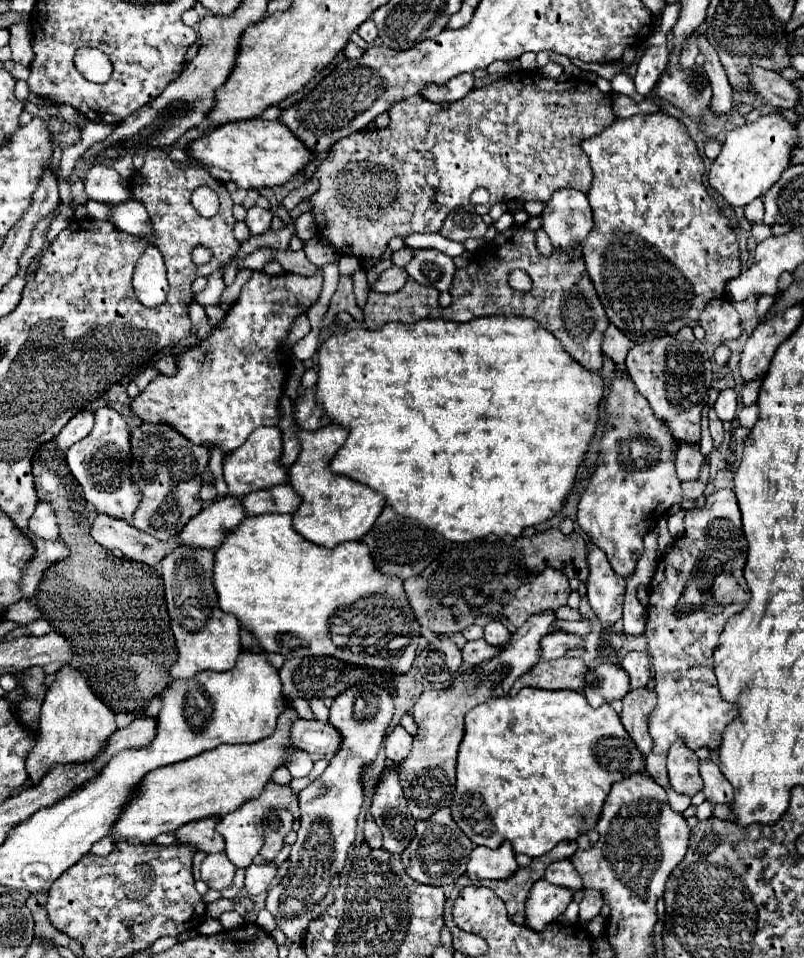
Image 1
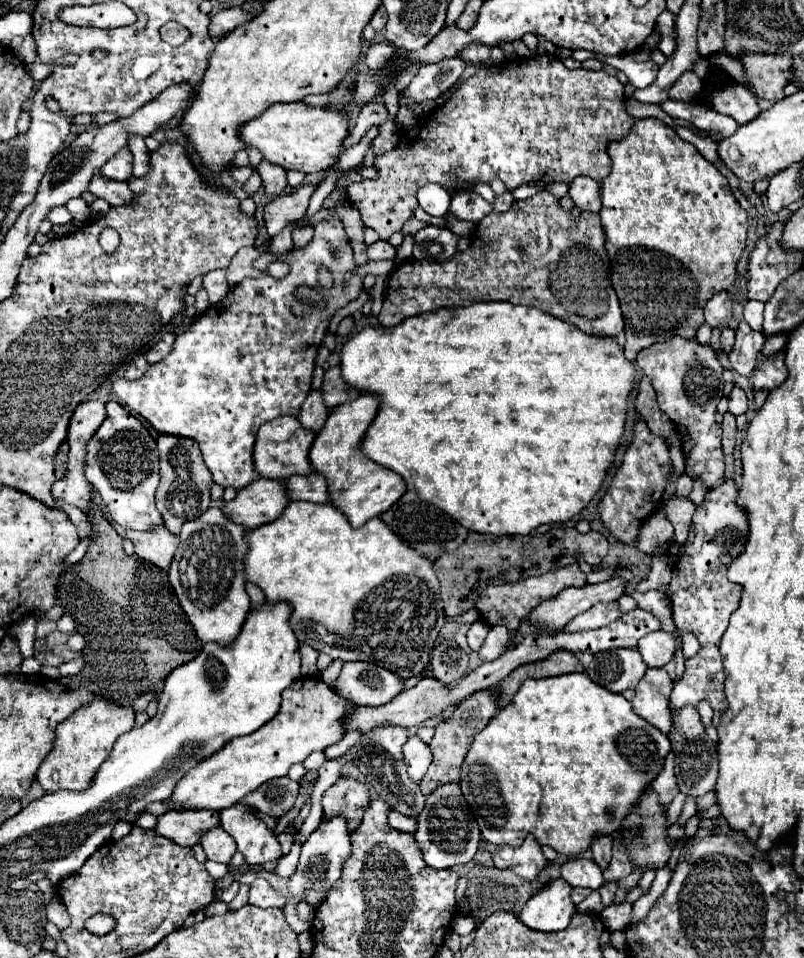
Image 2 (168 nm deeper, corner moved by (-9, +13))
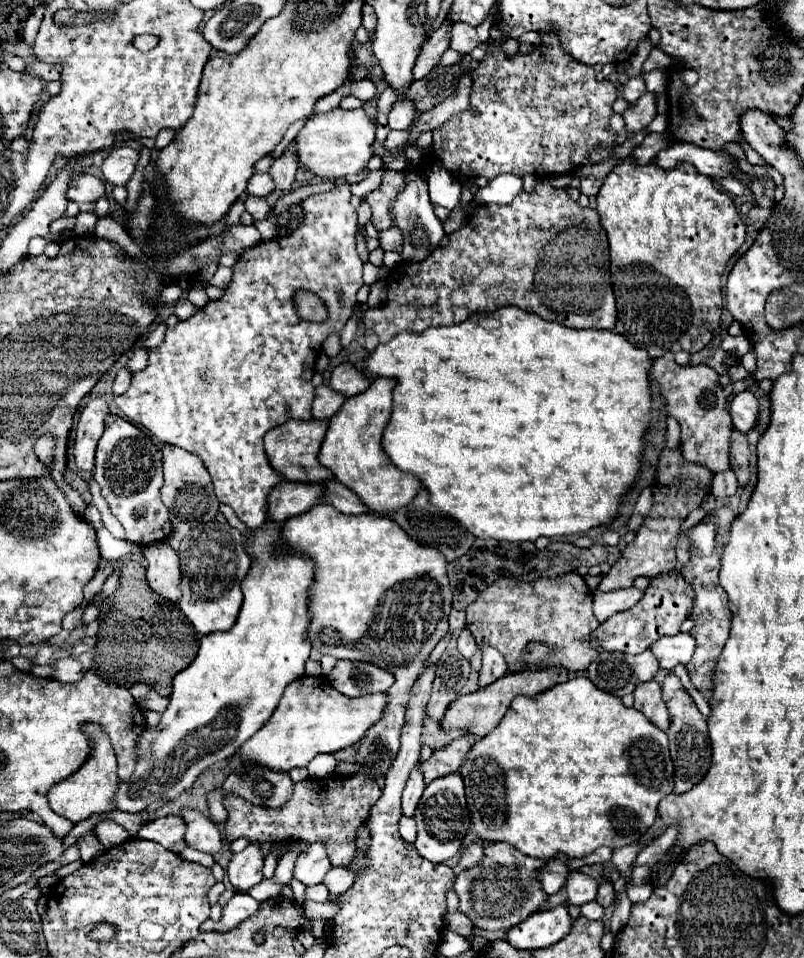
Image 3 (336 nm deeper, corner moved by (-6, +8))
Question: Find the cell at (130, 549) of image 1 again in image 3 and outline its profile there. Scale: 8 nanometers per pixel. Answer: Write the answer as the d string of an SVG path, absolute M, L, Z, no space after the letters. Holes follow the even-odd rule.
M165 541L147 545L143 549L143 557L149 561L147 565L147 579L153 591L157 591L167 601L177 603L179 599L179 583L181 583L181 569L179 569L179 555L177 551Z

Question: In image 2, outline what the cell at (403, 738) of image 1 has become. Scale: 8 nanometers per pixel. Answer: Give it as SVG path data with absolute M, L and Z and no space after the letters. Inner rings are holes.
M410 736L408 742L404 744L404 760L408 766L410 778L416 784L420 784L420 780L424 778L430 762L432 762L432 752L430 752L428 744L424 744L418 736Z

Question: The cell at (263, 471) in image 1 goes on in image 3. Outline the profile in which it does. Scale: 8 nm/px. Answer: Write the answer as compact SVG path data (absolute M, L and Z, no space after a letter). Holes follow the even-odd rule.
M289 419L287 423L267 431L263 437L263 443L265 443L267 459L269 459L271 467L275 469L275 473L285 477L287 481L299 481L299 483L321 483L325 479L331 479L333 477L331 471L323 469L317 461L317 453L319 453L321 441L325 437L327 425L329 425L329 421Z

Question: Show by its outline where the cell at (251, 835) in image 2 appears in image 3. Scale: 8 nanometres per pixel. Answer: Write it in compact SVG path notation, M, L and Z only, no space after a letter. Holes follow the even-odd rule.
M249 843L241 853L233 855L227 867L227 877L237 891L247 891L263 881L263 853L257 843Z

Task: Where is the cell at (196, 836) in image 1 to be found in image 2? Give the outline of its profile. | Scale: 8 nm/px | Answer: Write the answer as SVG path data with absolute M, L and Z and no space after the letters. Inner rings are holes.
M178 810L168 812L158 818L158 824L154 828L156 834L170 838L178 846L194 846L198 844L198 838L220 824L218 812L212 810Z

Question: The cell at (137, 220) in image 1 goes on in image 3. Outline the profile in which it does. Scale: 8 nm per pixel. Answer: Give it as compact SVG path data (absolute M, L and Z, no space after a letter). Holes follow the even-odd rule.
M81 175L71 183L71 187L67 191L67 197L71 201L77 201L77 203L95 203L95 201L99 201L103 197L109 199L109 193L107 193L105 183L99 177Z

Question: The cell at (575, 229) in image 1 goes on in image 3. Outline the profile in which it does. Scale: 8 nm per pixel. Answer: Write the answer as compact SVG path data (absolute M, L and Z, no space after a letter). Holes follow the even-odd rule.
M583 179L579 191L583 195L587 195L587 197L595 197L599 193L599 189L601 189L599 185L603 185L603 181L599 181L599 179Z

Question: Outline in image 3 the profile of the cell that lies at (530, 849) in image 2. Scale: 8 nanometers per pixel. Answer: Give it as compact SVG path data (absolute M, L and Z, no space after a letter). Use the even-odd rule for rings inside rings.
M555 855L555 859L545 861L543 871L539 871L539 883L547 895L557 893L565 885L565 877L569 873L569 869L565 867L565 861L567 861L565 855L561 855L561 861L559 861L559 855Z

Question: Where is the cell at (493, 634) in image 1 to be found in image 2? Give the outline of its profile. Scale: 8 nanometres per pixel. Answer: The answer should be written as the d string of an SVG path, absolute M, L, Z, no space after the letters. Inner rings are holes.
M502 626L490 628L490 632L488 632L488 636L486 636L484 644L482 644L482 648L478 650L480 660L482 662L492 662L492 660L500 658L506 652L506 648L508 648L508 640L510 638L508 638L506 630L502 630Z

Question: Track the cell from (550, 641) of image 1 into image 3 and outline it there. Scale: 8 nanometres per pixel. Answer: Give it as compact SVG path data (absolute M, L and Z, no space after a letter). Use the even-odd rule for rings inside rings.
M635 587L621 589L621 591L611 591L611 593L595 591L593 593L593 613L599 619L599 623L603 623L611 615L631 609L641 597L643 597L643 593L637 591Z

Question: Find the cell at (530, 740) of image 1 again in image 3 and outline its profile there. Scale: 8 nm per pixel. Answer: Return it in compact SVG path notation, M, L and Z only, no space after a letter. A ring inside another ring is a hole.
M587 677L569 679L565 683L559 683L551 689L535 695L535 697L525 697L525 695L519 697L517 695L511 701L511 707L505 713L505 717L501 719L501 723L491 733L487 733L483 739L477 739L473 743L463 765L459 767L459 773L465 783L467 807L469 807L471 823L473 823L473 829L477 831L477 837L483 843L497 843L497 841L511 843L519 851L523 851L531 857L537 857L537 859L551 859L557 853L563 853L569 859L583 859L583 857L591 855L601 845L607 845L611 849L619 849L619 847L637 843L647 833L647 829L653 825L653 821L657 817L659 801L673 791L673 763L669 757L667 735L661 729L657 729L653 723L649 723L641 715L641 711L629 709L621 703L619 697L599 691Z

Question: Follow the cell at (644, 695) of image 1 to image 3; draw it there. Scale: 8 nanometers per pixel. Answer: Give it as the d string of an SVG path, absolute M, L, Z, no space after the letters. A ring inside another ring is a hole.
M657 681L639 683L633 691L635 697L635 709L641 711L655 727L667 729L669 727L669 713L661 699L661 685Z

